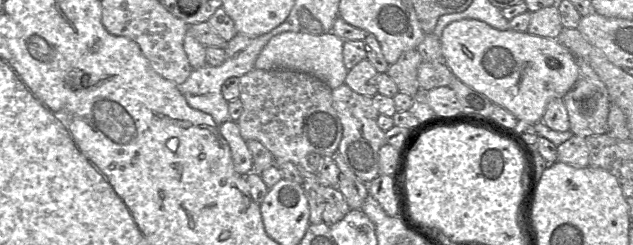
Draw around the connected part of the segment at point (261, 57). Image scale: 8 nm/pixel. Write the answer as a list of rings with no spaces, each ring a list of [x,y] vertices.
[[[302,30],[282,32],[273,36],[258,55],[254,68],[262,70],[284,69],[309,74],[334,90],[344,84],[348,70],[343,62],[344,40],[333,33],[312,35]]]

